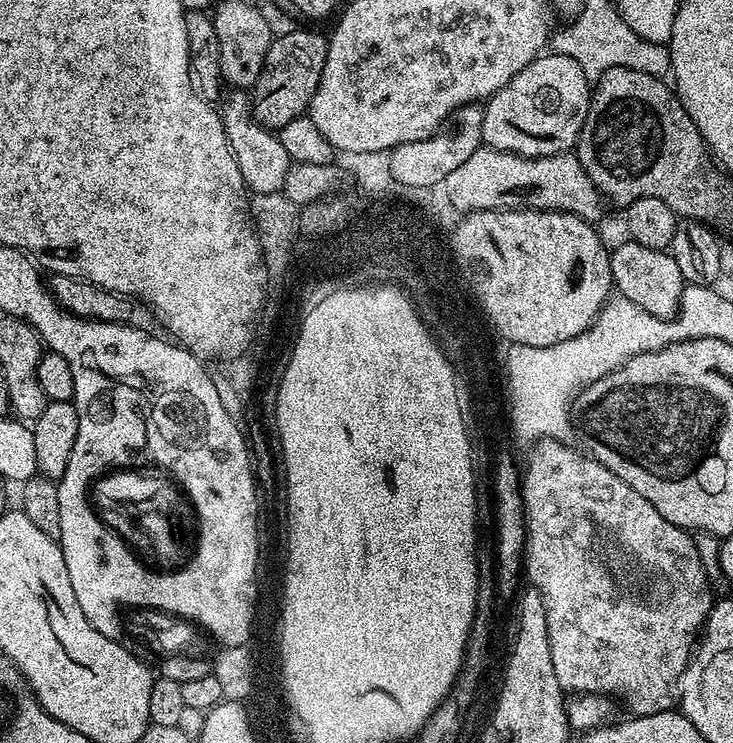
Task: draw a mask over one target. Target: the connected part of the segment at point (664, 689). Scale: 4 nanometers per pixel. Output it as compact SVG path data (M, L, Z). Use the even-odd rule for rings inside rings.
M547 438L535 441L531 445L532 453L528 456L528 465L522 468L522 491L524 494L524 522L526 539L524 541L523 571L527 583L542 594L542 602L546 606L546 626L550 634L550 658L554 658L554 674L558 674L560 687L568 694L591 694L617 698L621 696L632 716L649 716L659 712L671 712L678 704L678 689L680 675L692 659L694 645L701 635L708 611L712 609L714 595L708 587L710 581L704 573L700 555L696 549L693 537L687 531L662 518L658 510L638 490L626 486L618 474L606 470L597 460L583 451L574 449L564 440L549 440Z

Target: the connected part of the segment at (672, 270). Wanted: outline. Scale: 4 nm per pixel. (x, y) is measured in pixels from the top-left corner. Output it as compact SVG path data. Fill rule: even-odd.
M628 238L625 239L625 244L611 249L610 270L615 291L634 302L634 306L642 306L646 314L658 320L668 320L679 313L686 281L682 278L682 270L678 270L678 262L674 262L671 251L650 250L650 246L642 246Z

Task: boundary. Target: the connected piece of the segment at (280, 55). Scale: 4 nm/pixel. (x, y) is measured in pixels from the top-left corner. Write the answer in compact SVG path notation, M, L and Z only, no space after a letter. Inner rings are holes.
M296 28L293 32L284 32L273 39L270 50L266 54L266 62L262 66L262 74L258 74L255 84L250 89L252 114L257 124L269 130L286 127L294 118L305 115L314 98L314 90L318 90L318 82L322 78L322 70L326 66L328 53L328 36L320 32L307 32L304 28Z

